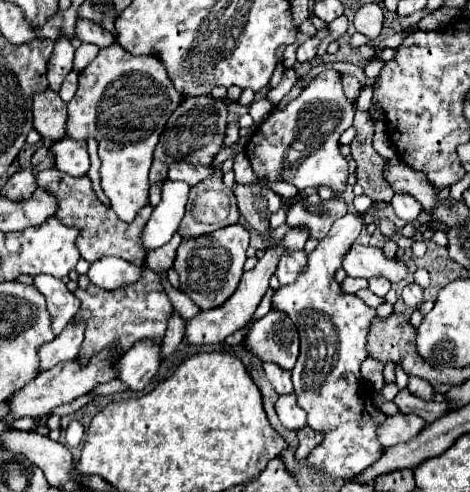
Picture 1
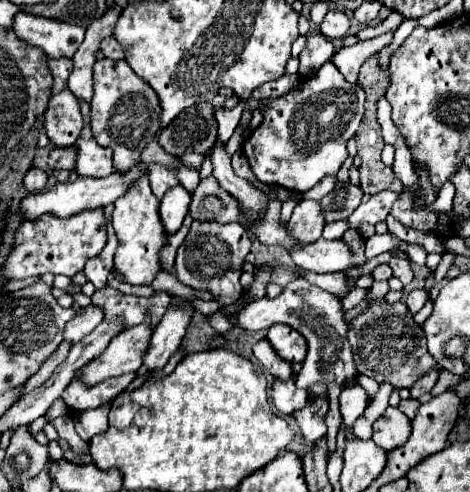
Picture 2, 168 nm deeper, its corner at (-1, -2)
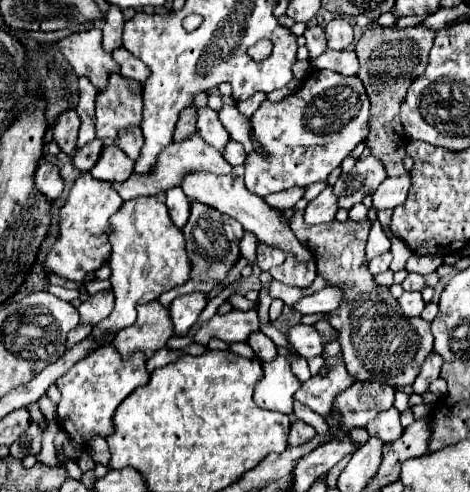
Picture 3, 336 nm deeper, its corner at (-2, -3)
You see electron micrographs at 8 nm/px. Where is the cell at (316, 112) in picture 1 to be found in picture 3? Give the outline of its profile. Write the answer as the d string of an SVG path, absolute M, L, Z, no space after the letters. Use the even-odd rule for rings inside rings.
M332 71L310 73L302 89L280 103L266 99L252 115L252 127L260 147L266 149L268 155L264 157L256 151L248 155L248 191L264 197L294 185L308 187L314 181L326 181L330 171L340 167L342 159L368 137L368 107L370 103L362 81L356 75L346 77Z

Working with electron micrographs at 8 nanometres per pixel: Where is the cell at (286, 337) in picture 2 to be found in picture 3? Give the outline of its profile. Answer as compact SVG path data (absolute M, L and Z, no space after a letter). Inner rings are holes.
M294 325L288 333L288 341L298 351L298 355L304 359L322 355L324 345L326 345L324 337L316 331L314 325Z

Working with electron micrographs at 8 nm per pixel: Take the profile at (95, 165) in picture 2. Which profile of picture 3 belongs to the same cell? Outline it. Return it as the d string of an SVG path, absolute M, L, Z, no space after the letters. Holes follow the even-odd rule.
M108 145L104 147L100 161L90 169L90 173L102 181L124 183L132 175L132 169L134 161L130 161L128 155L124 155L124 151L120 151L116 145Z

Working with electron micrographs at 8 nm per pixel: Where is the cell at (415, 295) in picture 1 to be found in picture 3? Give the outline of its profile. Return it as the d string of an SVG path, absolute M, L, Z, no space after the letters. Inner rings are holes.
M416 291L416 293L404 293L400 299L398 299L398 303L400 303L400 307L402 307L402 311L408 315L408 317L418 317L420 313L422 313L422 309L424 309L424 299L422 299L422 295Z

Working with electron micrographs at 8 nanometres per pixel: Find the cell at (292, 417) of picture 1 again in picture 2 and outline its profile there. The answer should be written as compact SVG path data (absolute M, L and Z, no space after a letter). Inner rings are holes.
M291 378L291 382L275 382L273 384L273 404L281 414L295 414L297 410L303 410L307 406L307 394L305 390L299 390Z

